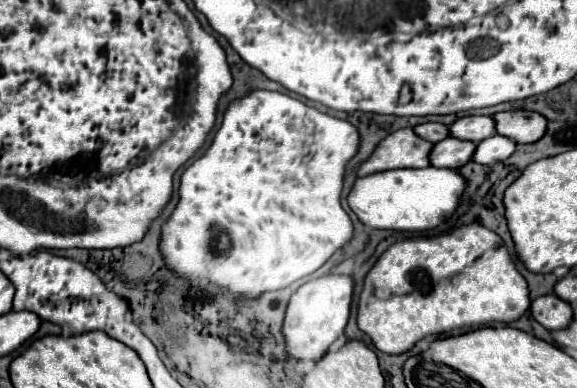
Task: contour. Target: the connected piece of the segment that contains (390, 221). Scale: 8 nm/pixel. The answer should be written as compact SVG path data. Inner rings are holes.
M428 166L422 170L386 170L382 174L358 178L348 194L348 204L368 228L422 232L440 226L446 216L452 216L466 188L468 180L452 168Z

